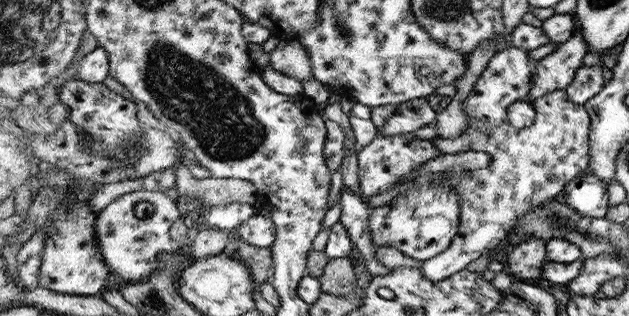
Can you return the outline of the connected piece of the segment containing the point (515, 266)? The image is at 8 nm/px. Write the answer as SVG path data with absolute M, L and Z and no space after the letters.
M532 238L530 242L522 242L508 255L505 270L517 280L543 278L542 267L548 260L544 240Z

